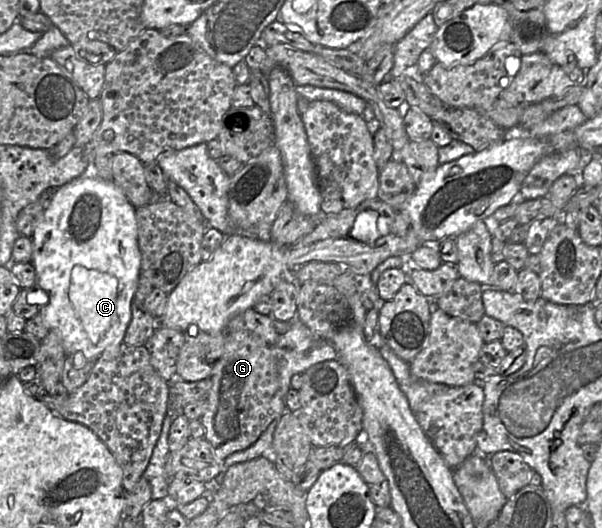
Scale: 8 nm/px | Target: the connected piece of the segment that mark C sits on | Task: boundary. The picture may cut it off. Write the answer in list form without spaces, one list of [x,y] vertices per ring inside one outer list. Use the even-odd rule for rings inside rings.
[[[81,176],[57,189],[50,202],[46,205],[44,216],[34,230],[31,239],[33,242],[32,264],[37,274],[36,286],[48,295],[48,302],[42,307],[38,315],[42,317],[49,331],[55,332],[59,336],[65,356],[71,356],[80,352],[88,361],[114,358],[123,342],[131,320],[131,304],[138,288],[138,280],[141,273],[141,253],[138,246],[136,208],[129,202],[123,190],[113,180],[105,181],[96,177]]]

